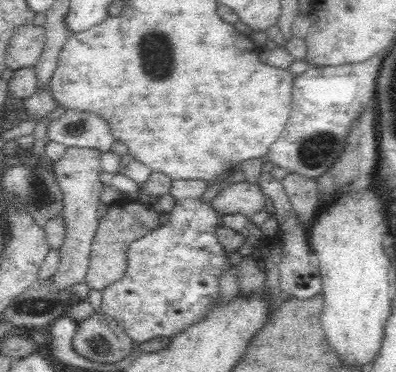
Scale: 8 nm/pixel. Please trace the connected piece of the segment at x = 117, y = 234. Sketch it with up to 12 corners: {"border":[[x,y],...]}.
{"border":[[113,203],[93,239],[85,283],[127,275],[129,247],[161,227],[147,203]]}

